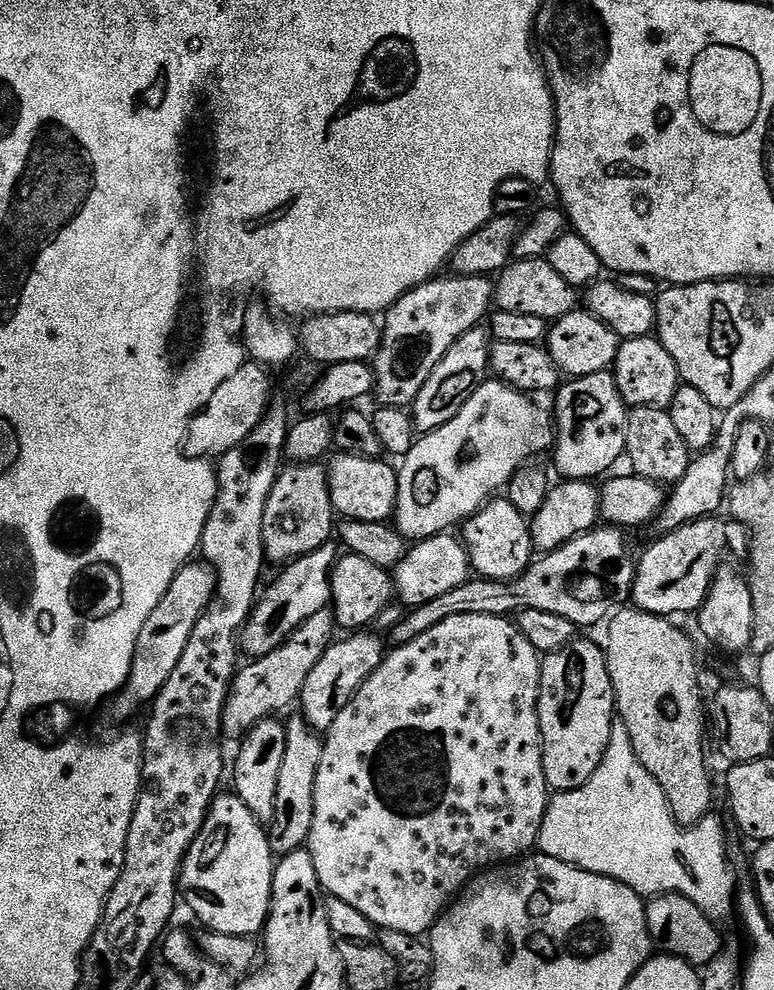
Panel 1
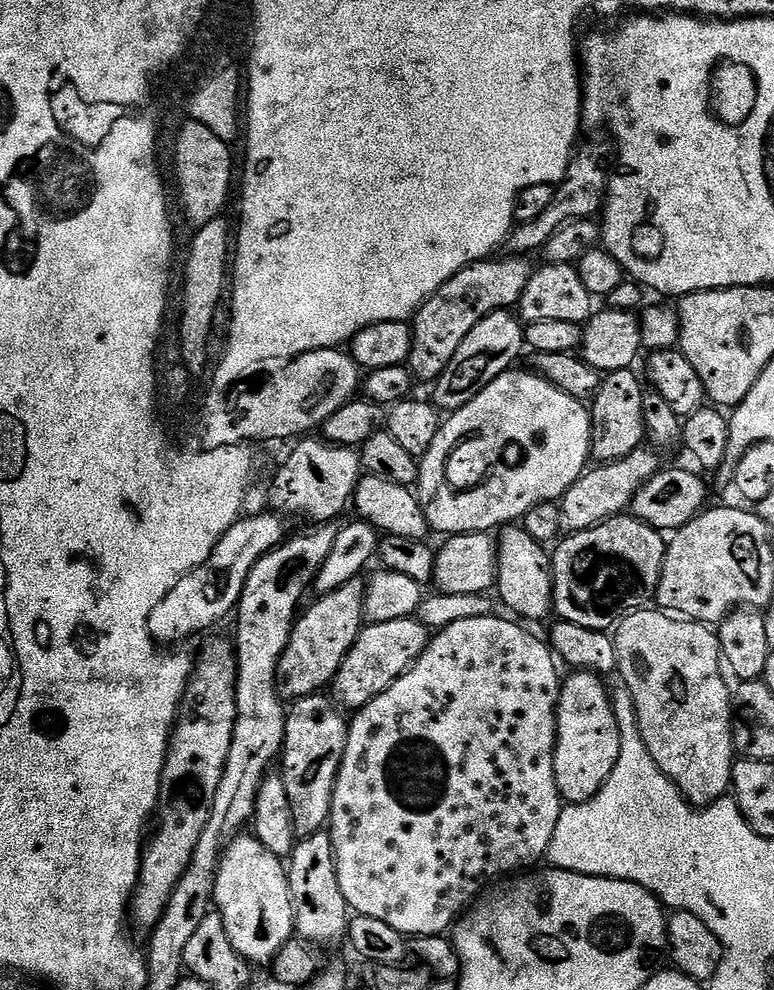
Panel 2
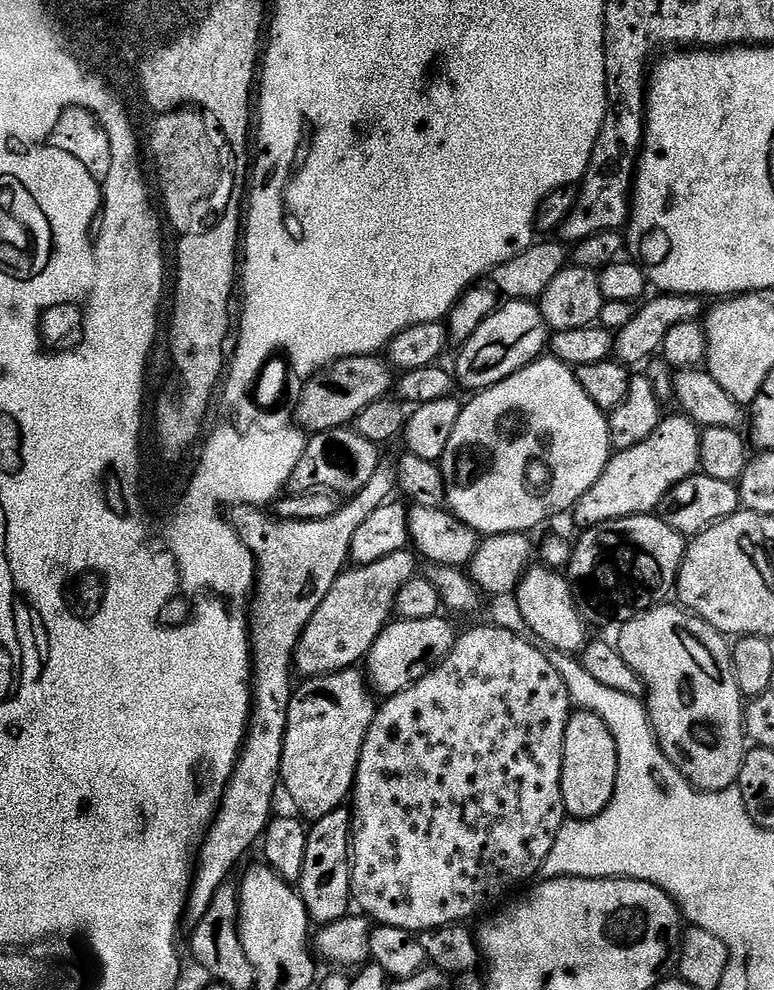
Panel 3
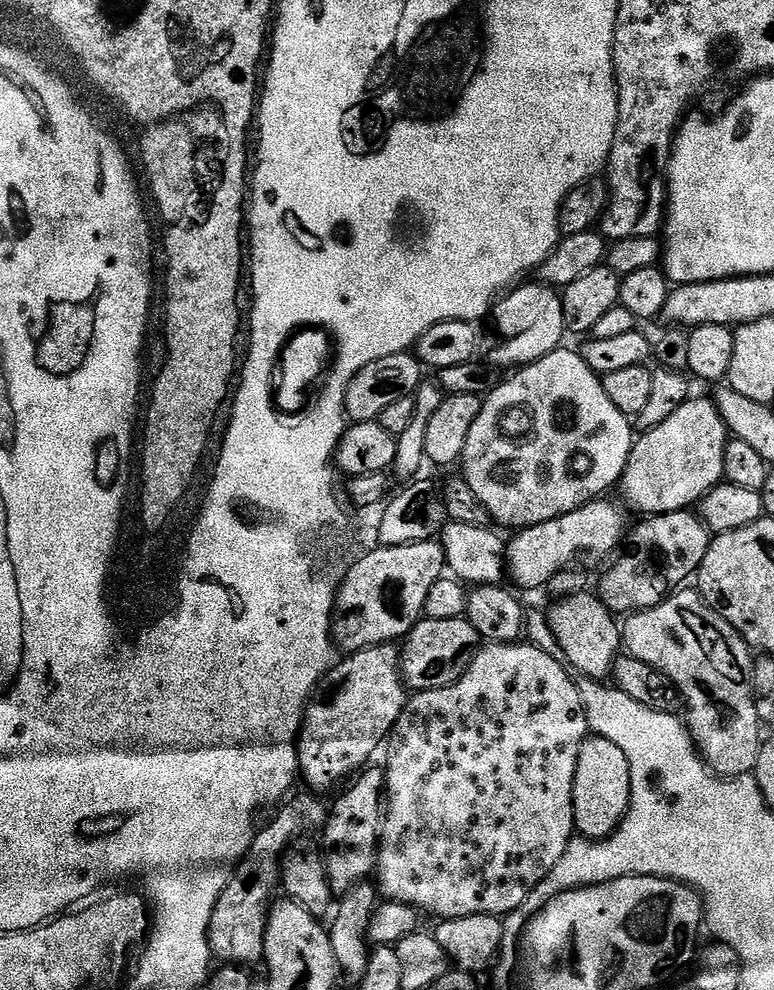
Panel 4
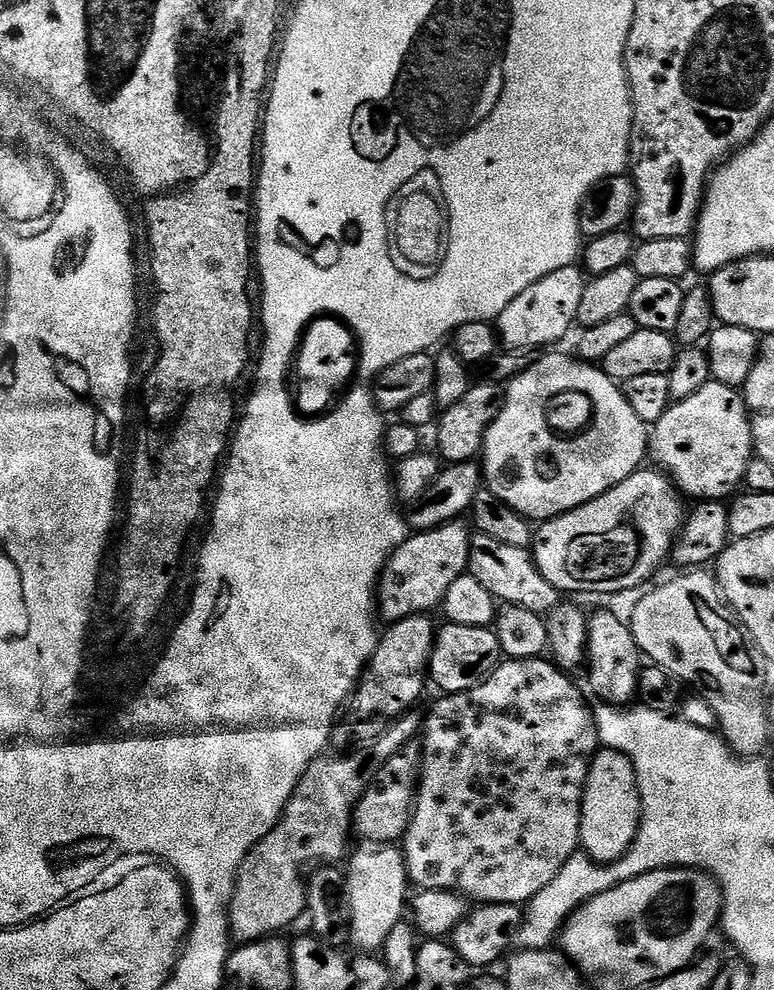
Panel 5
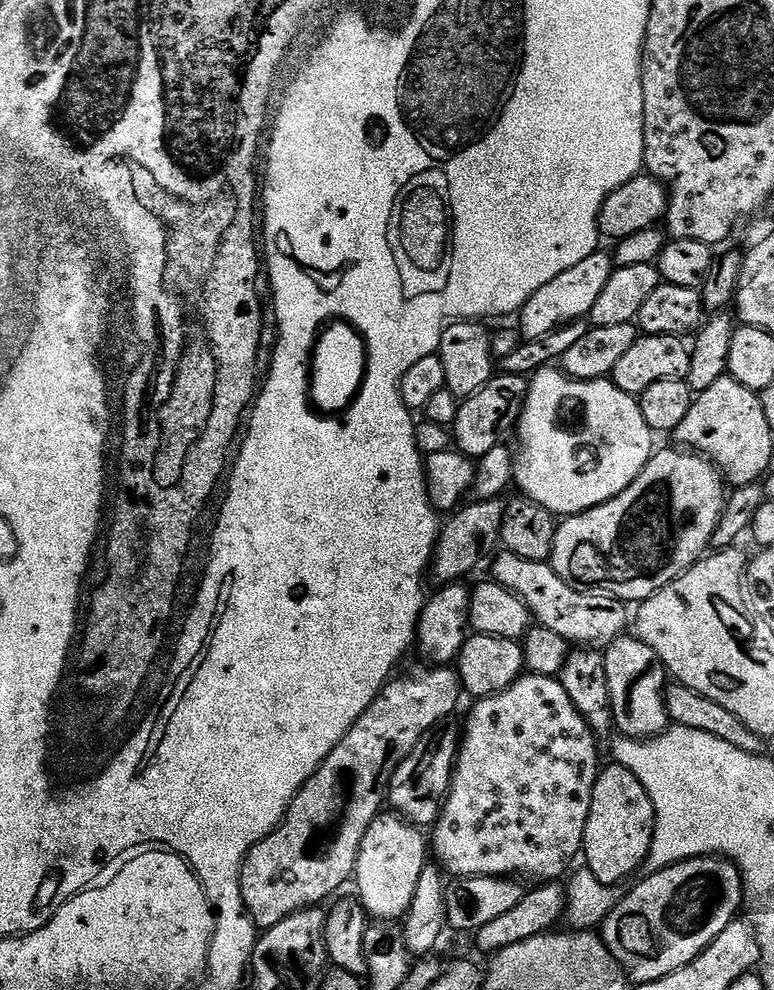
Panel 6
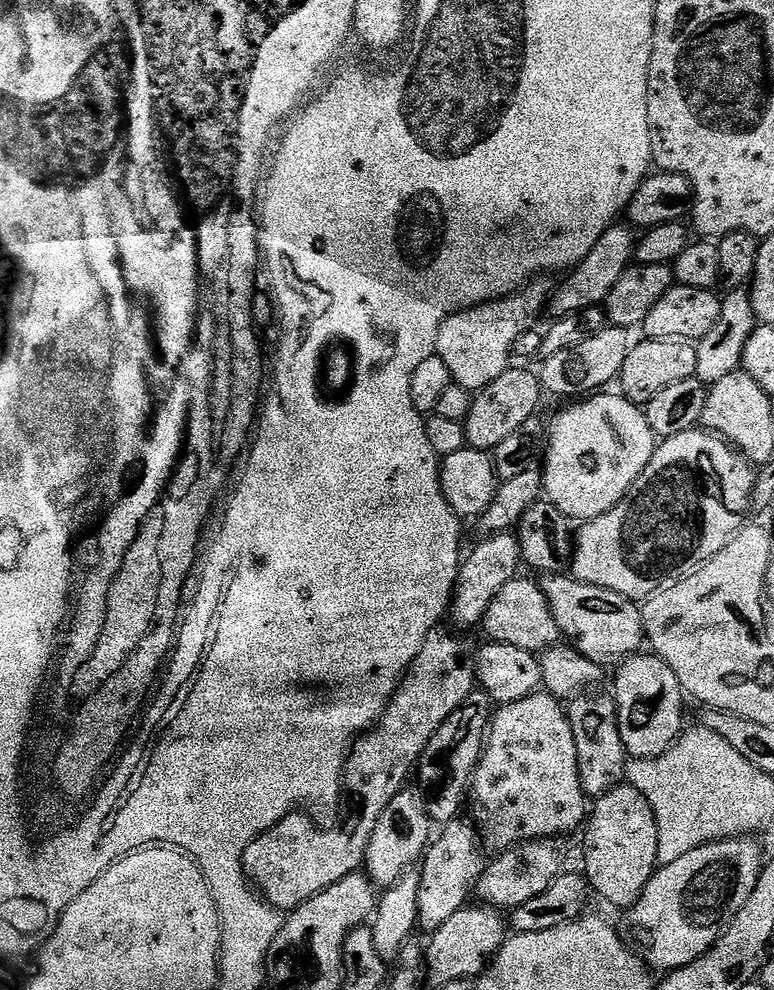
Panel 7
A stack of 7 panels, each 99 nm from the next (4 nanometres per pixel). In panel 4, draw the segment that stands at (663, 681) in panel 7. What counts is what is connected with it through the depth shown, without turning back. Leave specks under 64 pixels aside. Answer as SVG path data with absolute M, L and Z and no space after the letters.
M588 590L575 593L552 605L548 624L552 627L552 636L556 639L557 646L564 651L563 659L567 667L581 677L607 681L612 675L613 662L622 652L622 628L617 617L600 601L599 595Z

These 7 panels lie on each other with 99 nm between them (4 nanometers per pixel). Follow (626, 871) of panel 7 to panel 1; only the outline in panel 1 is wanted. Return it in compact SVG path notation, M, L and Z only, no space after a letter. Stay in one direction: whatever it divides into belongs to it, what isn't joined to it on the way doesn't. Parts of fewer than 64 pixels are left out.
M577 638L571 644L557 652L547 653L540 665L540 697L538 698L538 718L540 733L544 743L544 773L549 789L553 793L578 790L594 778L594 770L602 762L606 754L606 746L610 742L612 723L618 719L616 711L616 695L608 673L608 657L605 649L600 648L592 640Z

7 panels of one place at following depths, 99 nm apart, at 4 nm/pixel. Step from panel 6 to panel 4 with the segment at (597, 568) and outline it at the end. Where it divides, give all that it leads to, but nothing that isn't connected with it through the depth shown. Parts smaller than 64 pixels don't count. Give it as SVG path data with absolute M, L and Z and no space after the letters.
M597 498L591 504L582 504L570 514L550 522L519 529L513 535L516 537L506 544L506 572L517 584L515 587L543 589L564 569L571 569L573 565L596 564L606 559L619 546L620 539L626 536L625 509L617 504L611 504L608 498Z

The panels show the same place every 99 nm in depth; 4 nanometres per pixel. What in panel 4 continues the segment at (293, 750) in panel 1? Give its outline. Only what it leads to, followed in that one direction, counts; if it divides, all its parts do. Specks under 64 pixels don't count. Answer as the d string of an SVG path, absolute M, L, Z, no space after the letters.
M395 643L363 648L360 652L345 655L343 659L344 661L341 664L339 661L326 677L327 683L332 683L332 689L329 692L321 691L309 703L304 713L304 726L300 730L299 775L316 794L325 794L324 792L330 791L331 788L338 787L347 776L355 777L369 763L367 760L375 754L376 747L380 743L381 747L391 737L392 728L408 702L409 693L406 691L400 670L402 652Z

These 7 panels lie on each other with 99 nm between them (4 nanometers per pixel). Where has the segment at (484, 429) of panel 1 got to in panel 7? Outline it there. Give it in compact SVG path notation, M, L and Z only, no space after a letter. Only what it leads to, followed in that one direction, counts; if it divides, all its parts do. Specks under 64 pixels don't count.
M589 395L573 403L576 404L573 408L558 413L552 433L549 431L546 436L546 451L542 456L544 492L550 503L558 506L558 510L562 510L572 522L587 522L611 510L632 489L633 482L640 477L642 470L646 470L650 458L656 453L658 437L650 430L650 422L646 422L643 411L623 395L602 395Z

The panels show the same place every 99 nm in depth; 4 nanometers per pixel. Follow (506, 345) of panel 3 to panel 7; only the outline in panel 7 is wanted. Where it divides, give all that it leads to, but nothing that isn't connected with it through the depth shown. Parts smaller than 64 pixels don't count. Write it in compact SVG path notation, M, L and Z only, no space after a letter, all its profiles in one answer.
M617 222L611 228L607 228L602 238L598 238L594 250L590 250L590 254L586 254L586 258L575 265L571 273L573 276L561 288L559 285L558 291L550 301L550 312L553 312L553 317L585 312L587 308L595 308L607 301L610 290L614 290L618 280L633 263L638 245L638 236L635 236L637 233L631 227L623 228L622 224Z

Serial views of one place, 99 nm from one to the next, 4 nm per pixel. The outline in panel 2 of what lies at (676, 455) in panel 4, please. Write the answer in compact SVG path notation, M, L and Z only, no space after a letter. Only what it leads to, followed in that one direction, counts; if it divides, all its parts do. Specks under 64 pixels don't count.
M641 446L634 449L625 460L614 460L589 467L559 501L561 525L569 533L581 532L602 523L603 520L609 520L612 516L621 515L631 505L640 487L655 472L661 471L659 455L661 456L659 451Z

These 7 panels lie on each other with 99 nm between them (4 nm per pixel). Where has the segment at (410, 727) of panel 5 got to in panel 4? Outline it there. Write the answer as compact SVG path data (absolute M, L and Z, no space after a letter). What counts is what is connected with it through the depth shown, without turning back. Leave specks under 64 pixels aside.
M293 795L279 809L281 812L265 828L263 825L257 831L252 839L248 855L236 865L231 873L228 885L225 886L224 892L214 906L214 914L210 918L208 927L208 941L212 947L213 957L217 961L244 962L240 960L252 959L256 959L257 962L263 961L268 913L277 895L275 892L278 892L282 884L280 865L285 852L288 851L288 845L293 840L303 837L307 833L304 832L307 828L316 827L316 830L320 830L328 823L329 805L327 803L324 805L319 795L307 795Z

